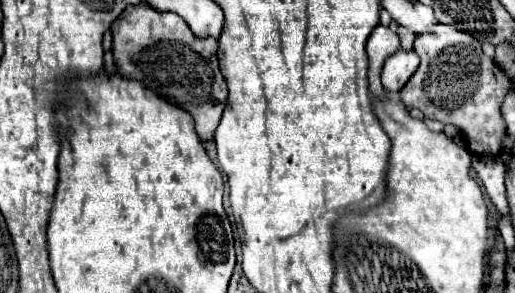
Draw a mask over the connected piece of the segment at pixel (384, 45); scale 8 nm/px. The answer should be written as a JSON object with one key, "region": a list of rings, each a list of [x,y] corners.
{"region":[[[377,25],[367,39],[367,57],[369,57],[369,91],[373,97],[385,97],[385,89],[381,85],[381,67],[385,59],[399,49],[399,37],[383,25]]]}

